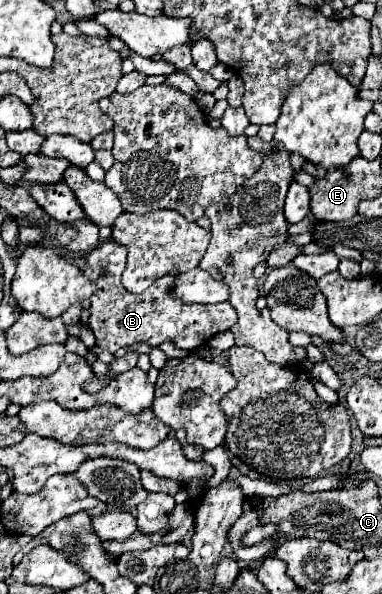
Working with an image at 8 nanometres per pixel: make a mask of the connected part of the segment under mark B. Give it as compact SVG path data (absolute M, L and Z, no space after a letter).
M106 240L100 248L92 250L86 256L86 268L84 268L84 276L96 284L96 294L92 300L92 310L90 310L90 328L96 336L96 346L102 350L108 350L110 354L114 354L116 350L124 348L124 346L132 346L136 342L144 342L148 346L160 346L164 340L170 340L174 346L184 348L184 350L196 350L200 346L204 346L214 334L230 330L232 324L236 322L236 312L228 302L222 304L184 304L176 298L170 296L170 282L174 280L172 276L164 276L158 282L154 282L154 286L150 286L148 290L144 290L142 294L130 294L122 284L120 284L120 276L124 272L126 266L126 248L120 246L114 240Z

